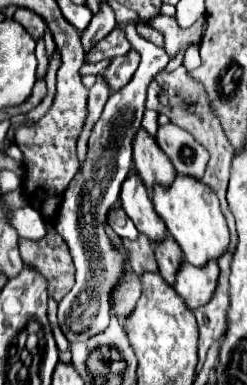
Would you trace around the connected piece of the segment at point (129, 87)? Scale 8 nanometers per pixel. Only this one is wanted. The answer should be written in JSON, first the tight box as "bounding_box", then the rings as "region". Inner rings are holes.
{"bounding_box":[56,26,170,342],"region":[[[126,26],[126,32],[132,48],[140,52],[142,62],[134,72],[132,80],[110,96],[100,120],[94,124],[88,138],[88,156],[80,164],[80,170],[64,192],[64,202],[56,220],[56,230],[66,240],[76,264],[76,284],[58,304],[58,322],[68,342],[84,342],[108,328],[110,294],[124,274],[124,262],[122,254],[112,248],[104,232],[104,218],[108,208],[118,200],[122,182],[126,180],[132,166],[132,140],[134,132],[138,132],[140,128],[142,114],[146,110],[146,88],[154,80],[154,76],[166,68],[170,60],[164,48],[158,48],[138,36],[134,26]]]}

